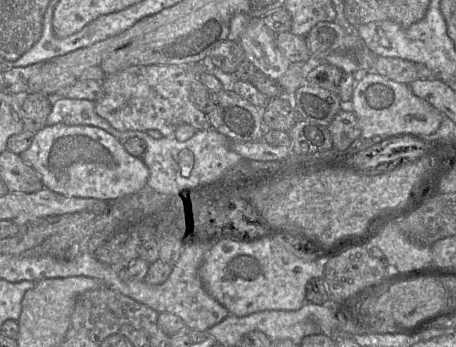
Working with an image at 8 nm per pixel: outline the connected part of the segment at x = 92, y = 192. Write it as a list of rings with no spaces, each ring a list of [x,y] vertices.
[[[56,124],[45,126],[35,133],[30,147],[19,156],[39,174],[44,188],[66,197],[114,201],[125,196],[132,196],[142,190],[146,187],[149,177],[149,169],[143,160],[129,154],[122,143],[101,128]]]

